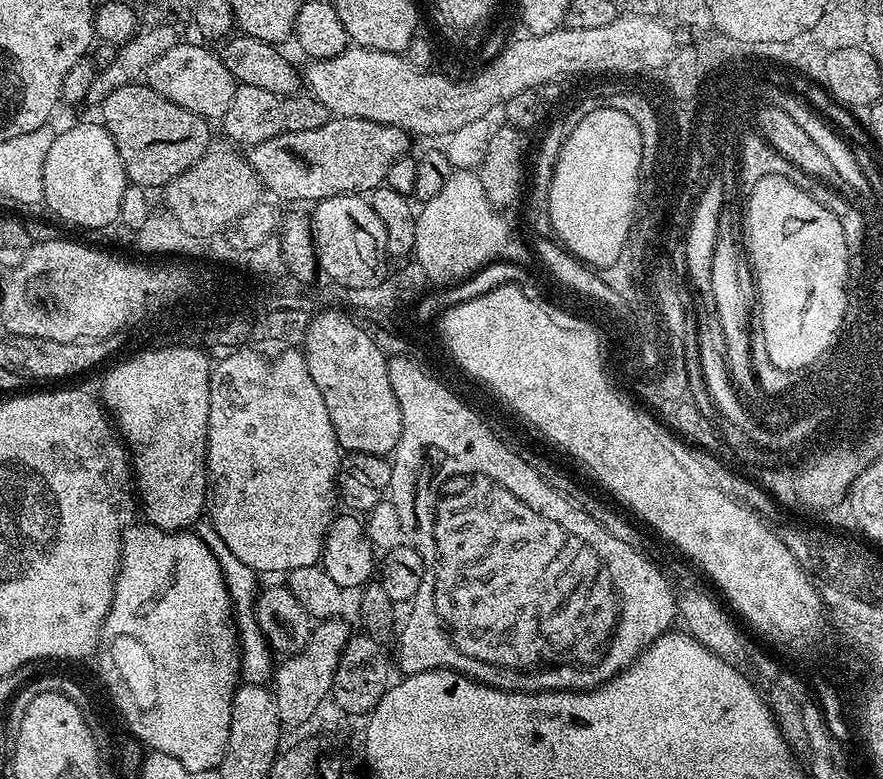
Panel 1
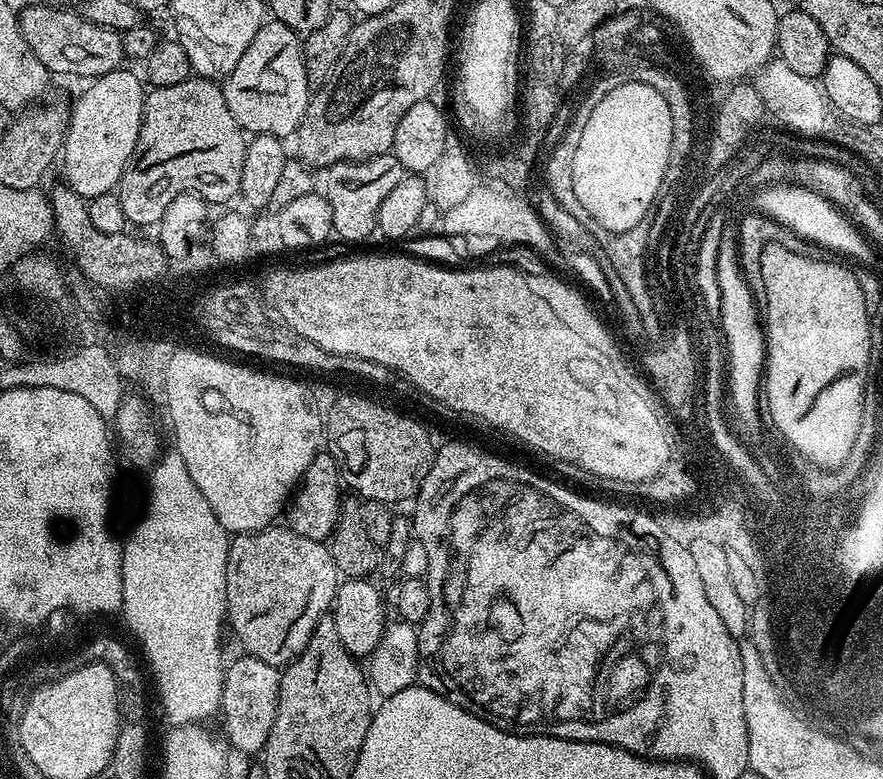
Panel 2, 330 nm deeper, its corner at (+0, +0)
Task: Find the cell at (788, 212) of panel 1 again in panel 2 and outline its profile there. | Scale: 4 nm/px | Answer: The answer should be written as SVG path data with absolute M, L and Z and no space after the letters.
M774 246L768 247L766 258L766 279L768 280L768 314L762 318L766 325L766 375L762 380L762 388L766 393L766 412L772 415L776 428L805 456L807 463L812 466L835 466L845 460L842 454L848 452L852 444L852 431L858 419L858 381L862 378L864 369L864 342L866 330L864 328L864 304L860 300L860 288L856 288L857 273L843 268L843 263L834 266L817 265L794 258L791 254L782 254Z

